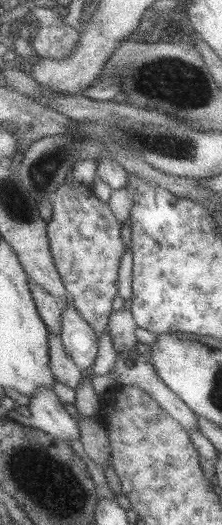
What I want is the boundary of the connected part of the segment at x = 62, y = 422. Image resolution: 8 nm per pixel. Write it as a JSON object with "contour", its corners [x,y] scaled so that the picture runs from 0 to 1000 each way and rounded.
{"contour":[[[167,739],[149,754],[131,754],[126,779],[149,815],[176,815],[306,846],[320,838],[356,838],[351,798],[284,779],[284,768],[221,739]]]}

